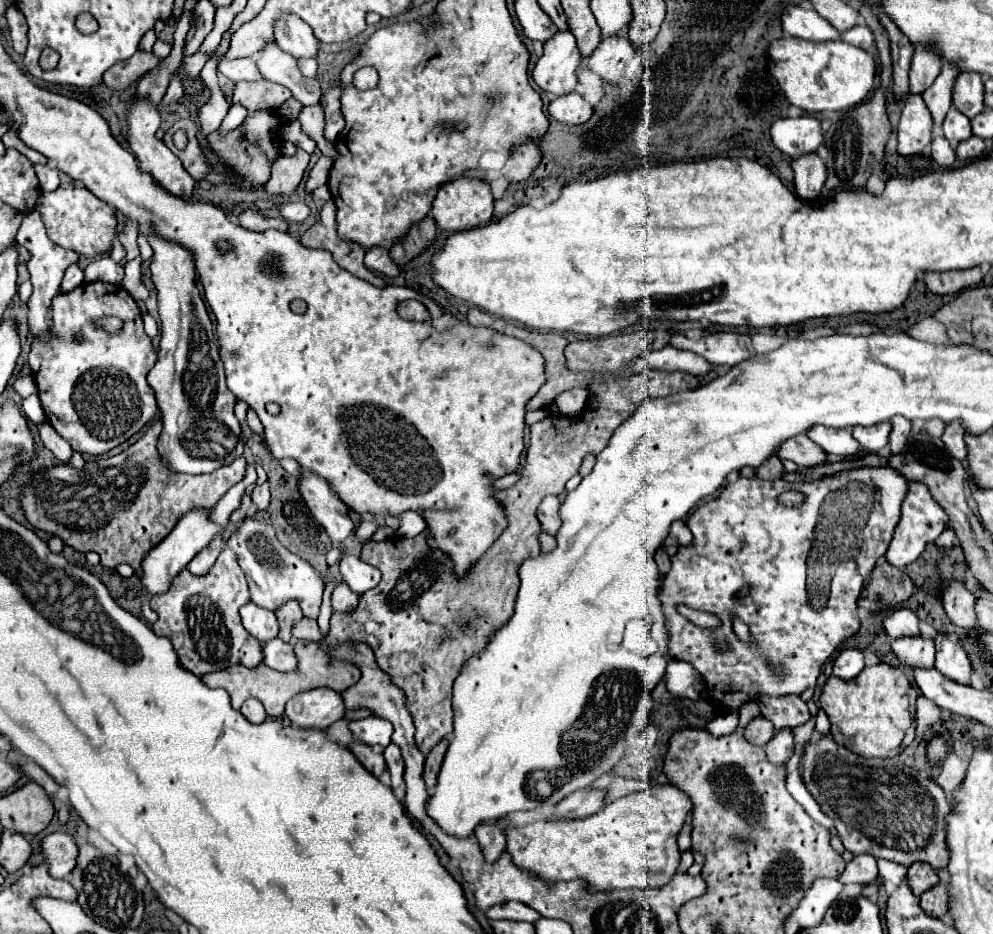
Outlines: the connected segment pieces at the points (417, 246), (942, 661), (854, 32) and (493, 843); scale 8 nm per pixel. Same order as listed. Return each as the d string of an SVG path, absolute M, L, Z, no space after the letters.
M425 217L417 223L413 223L409 227L409 231L405 233L405 237L397 239L391 247L391 257L397 265L405 265L409 259L413 259L415 255L419 255L435 237L437 225L431 217Z
M943 633L937 635L935 649L937 649L935 669L947 679L971 685L971 661L965 649L957 641L949 639L949 635Z
M855 25L849 31L841 33L841 41L849 43L849 45L855 45L855 47L861 47L871 55L877 53L875 47L873 47L873 35L871 35L869 27L865 27L865 25Z
M481 825L477 827L475 831L475 837L479 841L479 847L487 859L487 863L495 863L499 861L499 857L505 853L505 847L507 847L507 839L505 839L505 833L501 827L497 825Z

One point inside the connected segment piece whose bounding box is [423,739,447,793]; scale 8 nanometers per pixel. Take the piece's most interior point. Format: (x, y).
(433, 760)

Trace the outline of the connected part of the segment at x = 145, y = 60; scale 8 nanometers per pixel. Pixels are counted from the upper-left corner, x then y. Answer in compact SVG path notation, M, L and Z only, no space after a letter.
M137 51L131 59L113 65L109 71L105 71L103 75L103 83L111 89L111 91L127 91L133 83L137 83L145 73L149 73L151 69L159 67L161 59L153 57L153 53L143 53Z

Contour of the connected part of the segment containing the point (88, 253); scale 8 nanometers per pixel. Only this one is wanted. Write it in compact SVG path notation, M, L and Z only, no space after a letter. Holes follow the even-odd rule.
M67 181L59 185L55 191L49 191L49 193L43 191L35 209L41 213L49 239L61 245L63 249L77 251L85 257L97 257L111 249L111 241L117 231L115 209L111 209L107 203L97 199L81 183ZM87 247L93 247L93 249L87 249Z

